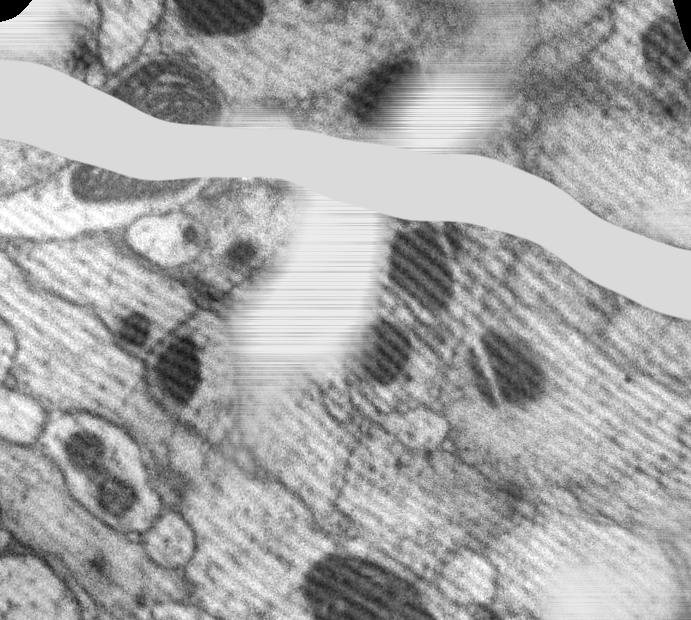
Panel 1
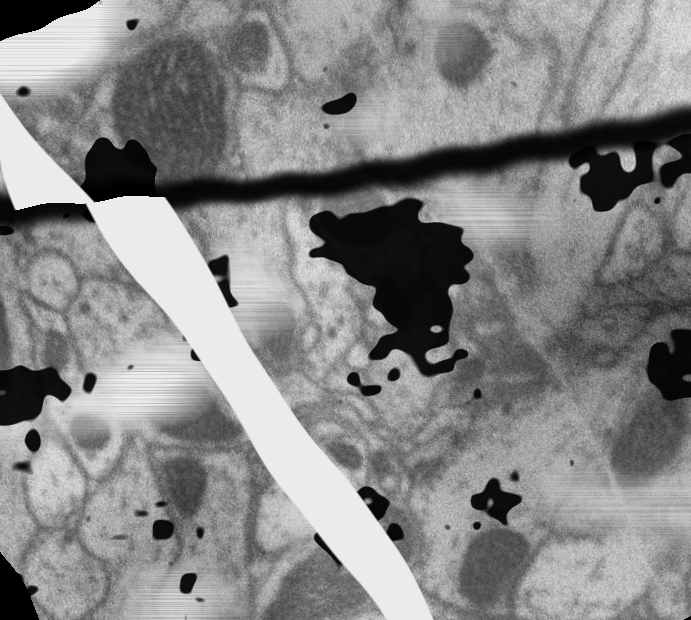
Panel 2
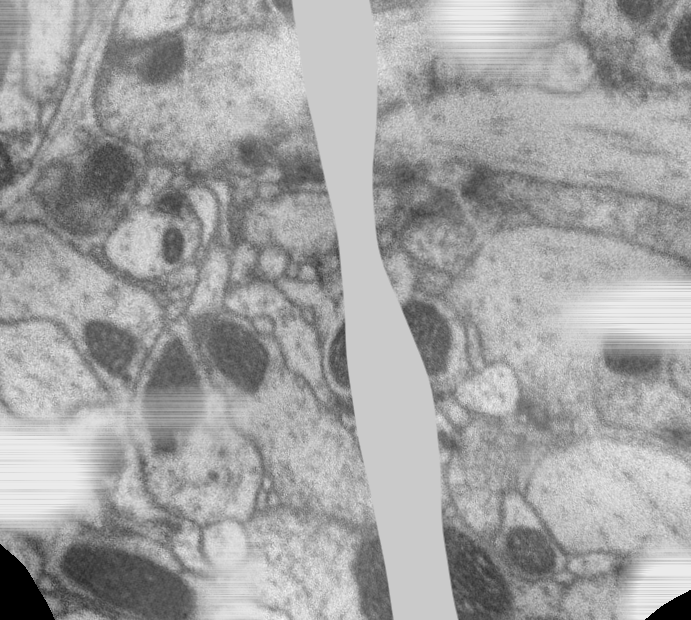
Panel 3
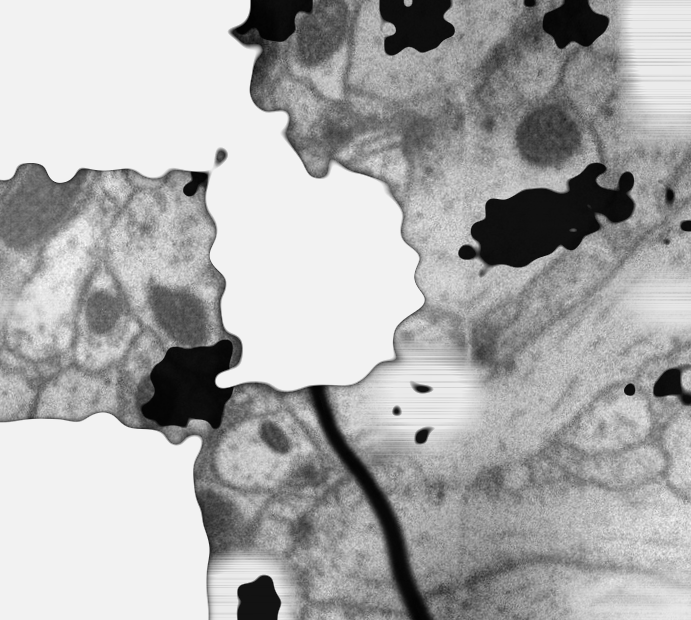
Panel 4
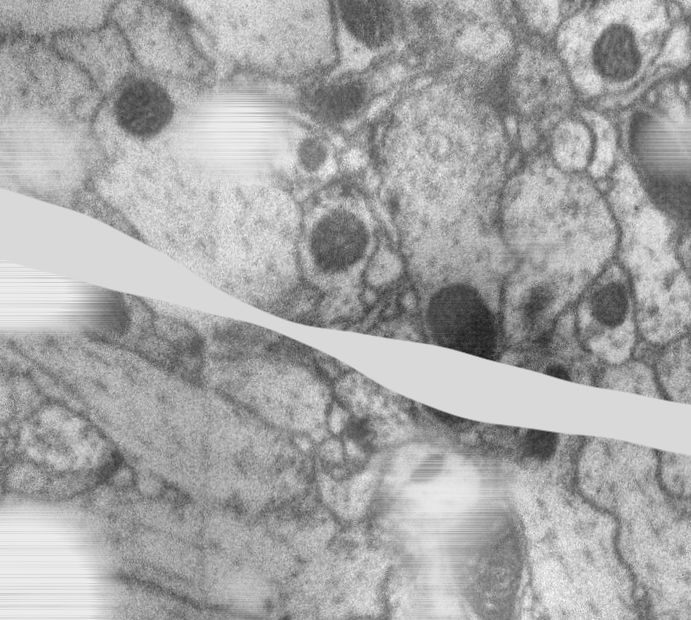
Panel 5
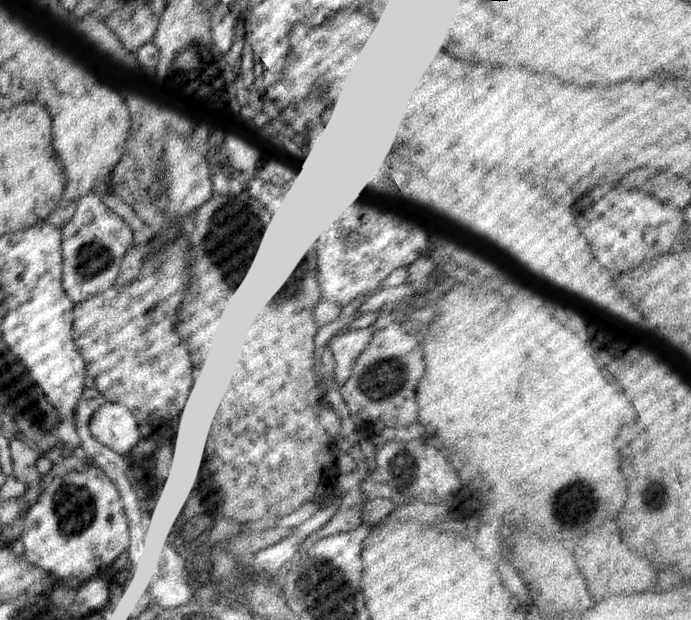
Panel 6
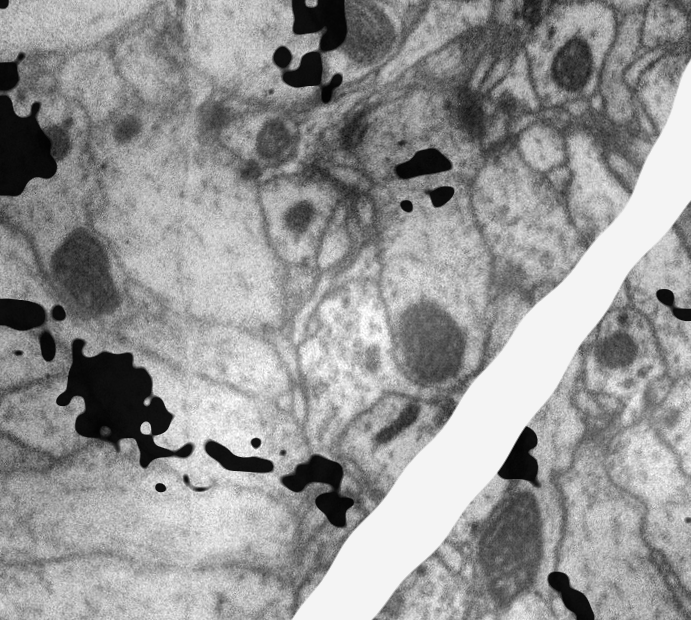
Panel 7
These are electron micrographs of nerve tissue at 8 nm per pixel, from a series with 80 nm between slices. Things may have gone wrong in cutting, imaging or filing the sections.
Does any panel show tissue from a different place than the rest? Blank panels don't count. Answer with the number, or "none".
none

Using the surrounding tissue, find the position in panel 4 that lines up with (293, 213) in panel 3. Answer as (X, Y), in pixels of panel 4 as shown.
(356, 418)

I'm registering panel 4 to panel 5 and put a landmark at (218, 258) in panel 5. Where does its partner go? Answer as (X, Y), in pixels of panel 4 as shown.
(462, 280)

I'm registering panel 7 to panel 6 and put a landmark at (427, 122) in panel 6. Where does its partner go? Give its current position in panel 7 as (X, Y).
(272, 514)

